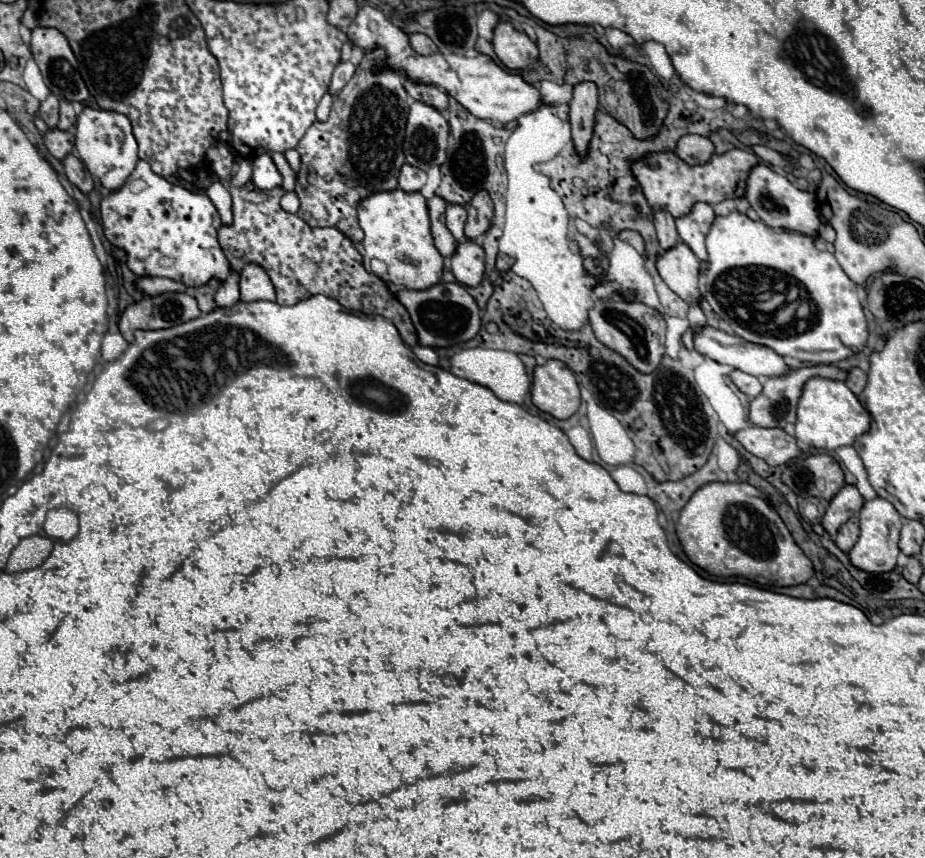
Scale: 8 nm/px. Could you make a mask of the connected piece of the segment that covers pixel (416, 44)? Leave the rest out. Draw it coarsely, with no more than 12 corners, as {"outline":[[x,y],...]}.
{"outline":[[420,32],[408,34],[418,54],[434,54],[436,44]]}

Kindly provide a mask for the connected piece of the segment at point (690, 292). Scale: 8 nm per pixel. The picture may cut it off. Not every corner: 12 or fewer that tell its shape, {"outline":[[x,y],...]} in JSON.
{"outline":[[678,242],[656,256],[672,292],[688,304],[700,296],[700,260]]}

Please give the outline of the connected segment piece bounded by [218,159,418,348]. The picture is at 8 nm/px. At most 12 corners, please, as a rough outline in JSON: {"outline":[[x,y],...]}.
{"outline":[[230,180],[234,224],[218,230],[232,268],[260,264],[278,304],[314,294],[418,334],[384,280],[336,228],[310,228]]}

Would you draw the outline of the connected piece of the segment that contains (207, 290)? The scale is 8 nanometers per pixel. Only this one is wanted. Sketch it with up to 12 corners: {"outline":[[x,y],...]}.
{"outline":[[212,280],[194,290],[202,312],[212,312],[216,286]]}

